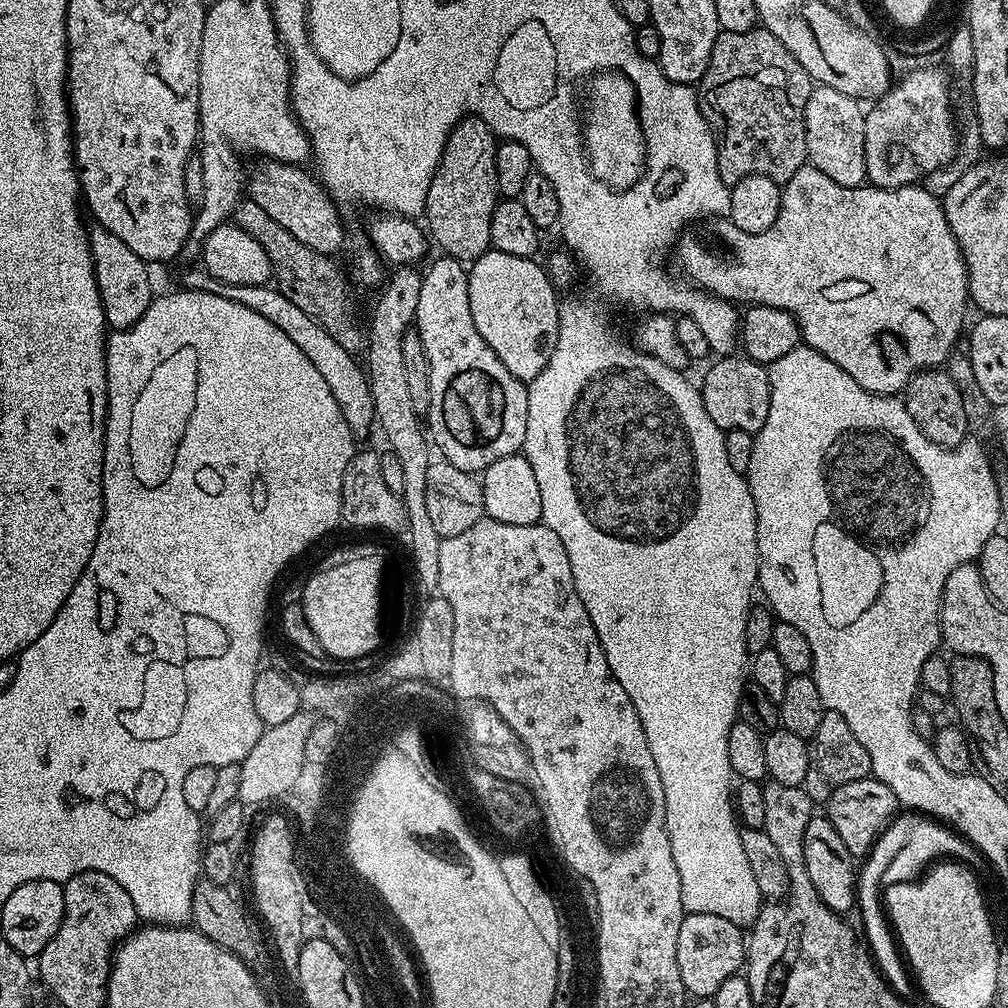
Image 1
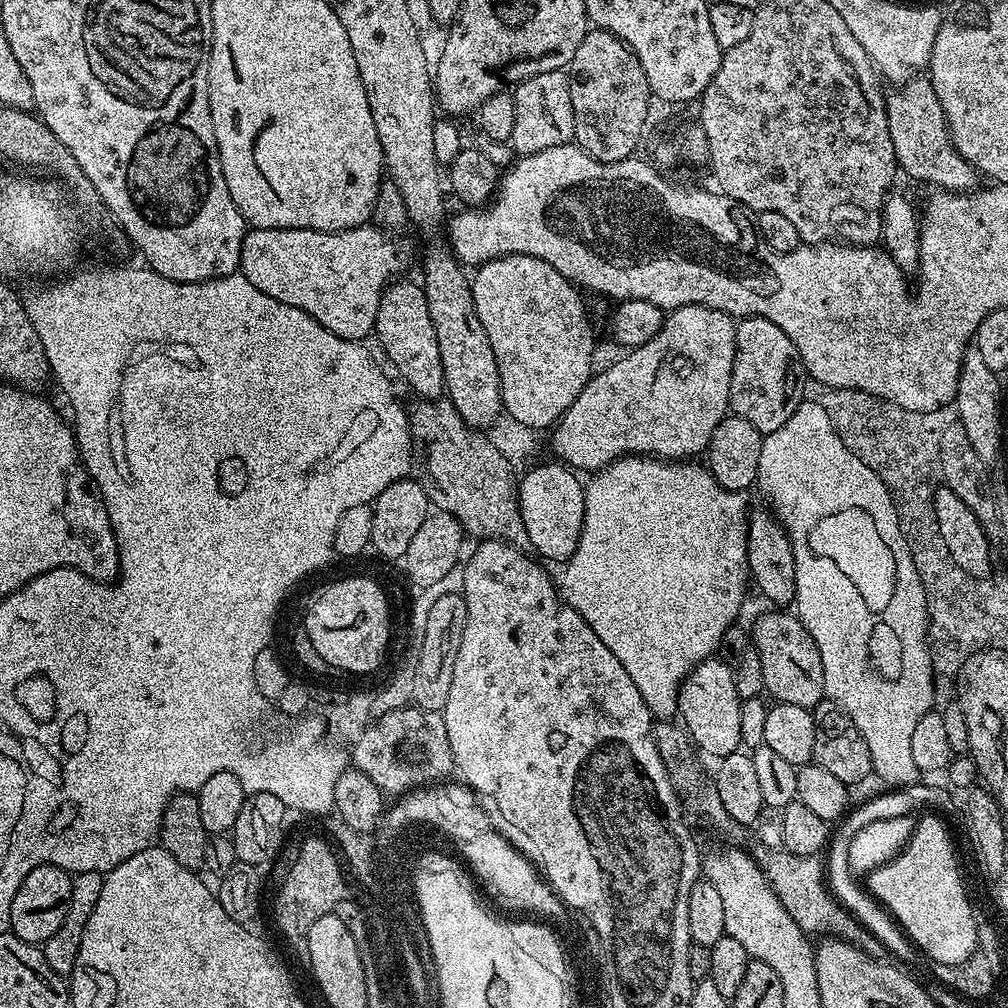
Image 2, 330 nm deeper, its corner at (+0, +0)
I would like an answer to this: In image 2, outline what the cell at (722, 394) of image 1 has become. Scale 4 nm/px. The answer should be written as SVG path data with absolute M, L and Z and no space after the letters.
M745 316L736 324L736 353L728 395L731 415L746 418L761 434L778 430L802 403L800 376L800 355L794 342L782 334L782 326L774 326L761 316Z

